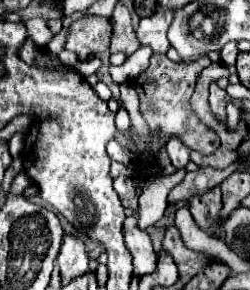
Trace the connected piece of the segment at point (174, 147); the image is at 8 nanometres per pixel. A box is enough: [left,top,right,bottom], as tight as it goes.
[166,136,190,168]

